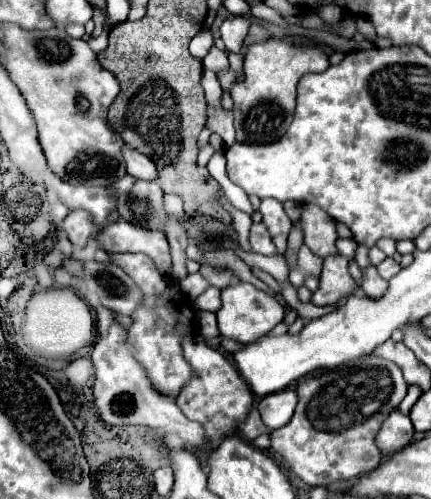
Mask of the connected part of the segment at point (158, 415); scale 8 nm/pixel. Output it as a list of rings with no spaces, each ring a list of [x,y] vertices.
[[[117,322],[109,328],[107,336],[101,338],[91,352],[93,368],[95,368],[95,384],[93,384],[93,402],[99,410],[99,416],[105,424],[111,426],[127,426],[127,424],[143,424],[165,434],[179,436],[187,446],[203,446],[207,442],[205,428],[193,420],[189,420],[175,404],[175,398],[161,396],[149,388],[149,380],[141,364],[137,364],[133,350],[125,340],[125,328]]]

